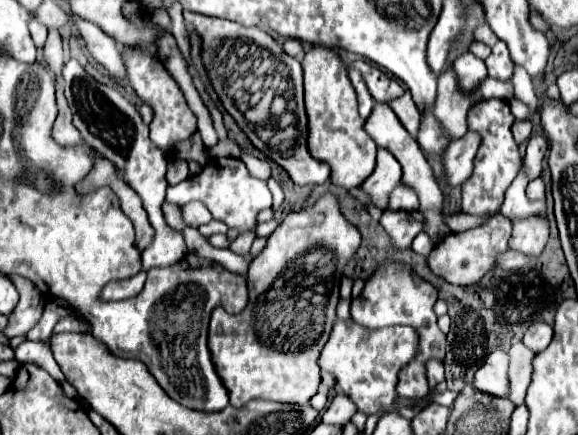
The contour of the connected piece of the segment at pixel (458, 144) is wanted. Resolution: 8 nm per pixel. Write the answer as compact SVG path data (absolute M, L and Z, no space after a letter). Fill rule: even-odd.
M468 131L464 137L454 139L448 145L442 161L450 185L462 185L472 175L474 155L478 147L480 135L476 131Z

